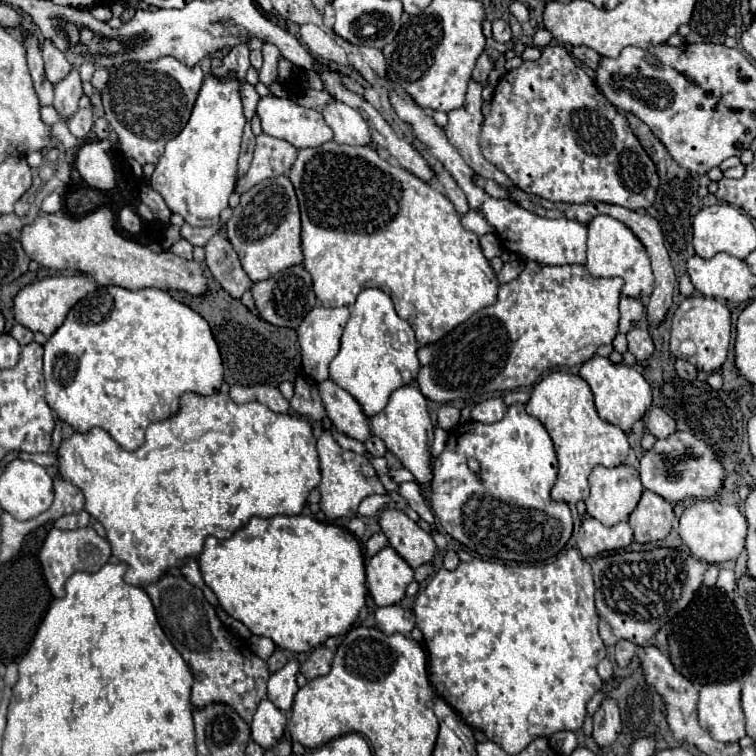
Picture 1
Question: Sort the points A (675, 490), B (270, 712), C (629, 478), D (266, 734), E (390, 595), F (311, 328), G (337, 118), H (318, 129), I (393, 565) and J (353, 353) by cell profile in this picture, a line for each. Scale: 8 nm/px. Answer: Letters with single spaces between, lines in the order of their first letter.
A
B D
C
E I
F
G
H
J

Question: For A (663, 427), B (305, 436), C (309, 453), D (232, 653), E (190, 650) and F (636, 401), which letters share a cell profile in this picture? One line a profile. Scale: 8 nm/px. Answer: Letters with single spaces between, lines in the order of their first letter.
A
B C
D E
F

